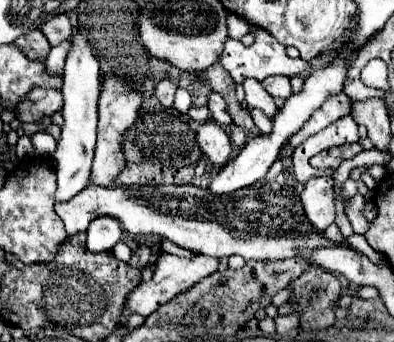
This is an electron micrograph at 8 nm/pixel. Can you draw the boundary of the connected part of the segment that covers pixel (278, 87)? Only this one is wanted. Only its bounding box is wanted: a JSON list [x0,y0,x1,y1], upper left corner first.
[262,76,292,98]

